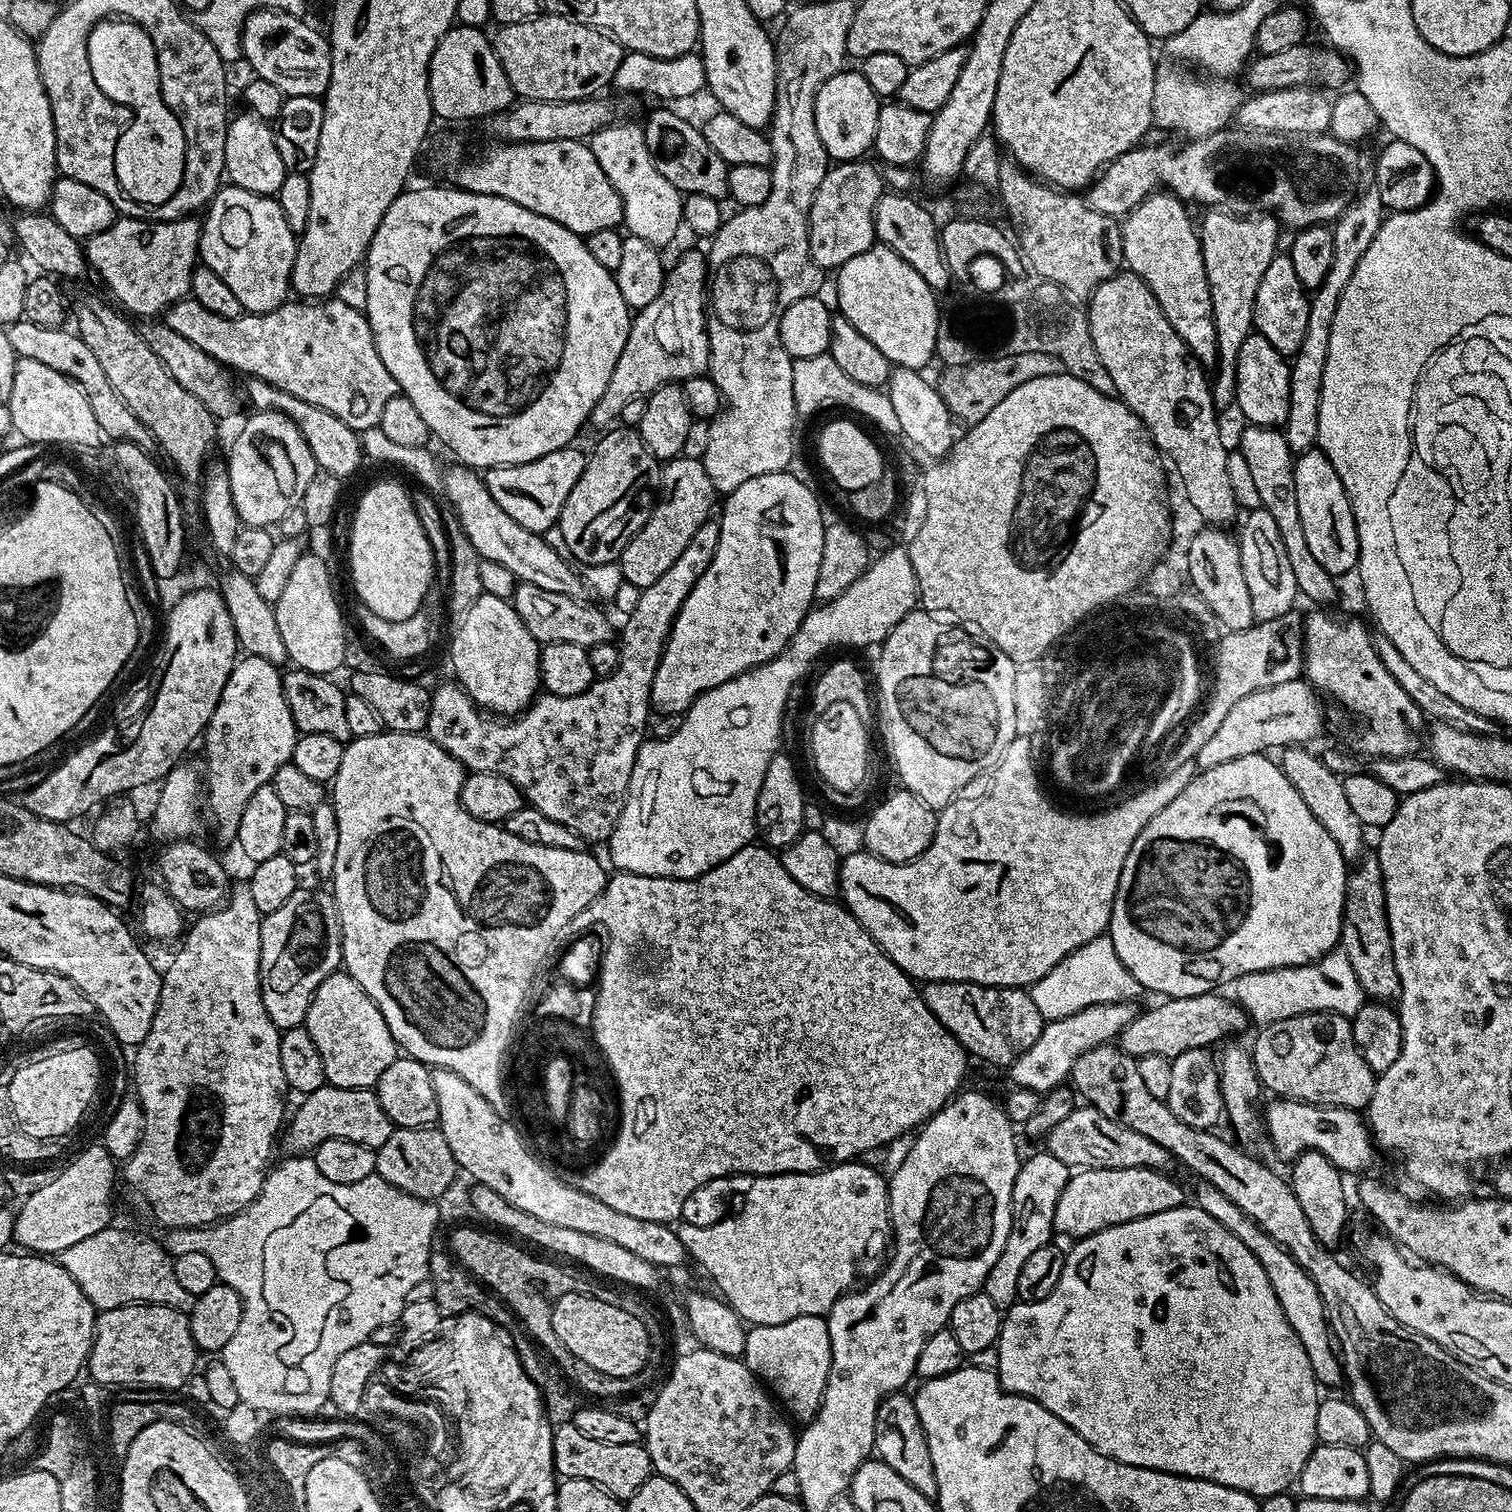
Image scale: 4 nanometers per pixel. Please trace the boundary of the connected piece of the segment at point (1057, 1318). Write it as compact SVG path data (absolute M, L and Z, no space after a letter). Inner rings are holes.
M1181 1206L1174 1210L1162 1210L1162 1214L1150 1214L1125 1224L1115 1224L1102 1229L1100 1232L1077 1239L1073 1244L1076 1245L1073 1246L1072 1252L1070 1248L1070 1251L1064 1257L1062 1278L1058 1278L1056 1289L1050 1294L1046 1294L1046 1298L1041 1300L1013 1304L1011 1308L1007 1309L1006 1315L1003 1317L1000 1326L1000 1338L996 1341L994 1347L998 1354L1000 1386L1005 1393L1029 1396L1031 1400L1038 1401L1043 1408L1050 1410L1062 1422L1069 1424L1095 1452L1101 1452L1103 1456L1109 1456L1111 1460L1117 1460L1120 1464L1129 1464L1135 1468L1153 1468L1159 1472L1169 1472L1175 1476L1188 1476L1192 1480L1209 1480L1212 1484L1221 1484L1224 1488L1237 1488L1243 1492L1250 1492L1257 1498L1278 1496L1288 1490L1291 1484L1293 1487L1297 1483L1301 1470L1304 1469L1305 1462L1310 1458L1313 1448L1318 1443L1316 1438L1316 1405L1318 1403L1316 1388L1318 1389L1318 1381L1314 1370L1310 1366L1310 1358L1306 1354L1298 1334L1294 1334L1294 1330L1274 1294L1274 1286L1270 1286L1270 1278L1266 1278L1266 1270L1262 1270L1262 1262L1258 1262L1258 1258L1254 1258L1254 1254L1250 1254L1248 1247L1242 1242L1238 1242L1238 1238L1234 1238L1234 1234L1230 1234L1230 1230L1226 1230L1226 1226L1214 1222L1214 1218L1210 1218L1210 1214L1206 1214L1206 1210L1195 1206Z

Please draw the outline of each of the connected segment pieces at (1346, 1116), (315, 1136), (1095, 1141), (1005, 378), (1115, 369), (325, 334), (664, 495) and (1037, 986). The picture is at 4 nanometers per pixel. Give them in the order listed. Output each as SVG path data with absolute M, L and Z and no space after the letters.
M1276 1098L1266 1108L1266 1132L1272 1135L1272 1144L1285 1162L1291 1162L1306 1151L1321 1152L1334 1162L1341 1173L1360 1172L1372 1164L1378 1153L1368 1121L1357 1109L1321 1106L1301 1102L1296 1098Z
M325 1086L307 1093L301 1100L304 1101L301 1102L300 1109L293 1116L291 1113L290 1119L282 1132L282 1148L284 1144L285 1153L308 1154L330 1138L346 1138L350 1142L358 1142L362 1146L375 1150L382 1147L386 1138L390 1138L390 1134L394 1131L392 1119L386 1114L386 1110L382 1110L382 1102L378 1102L373 1089Z
M1091 1106L1077 1107L1069 1121L1078 1125L1078 1160L1076 1168L1154 1168L1168 1170L1173 1167L1172 1156L1158 1142L1150 1142L1146 1134L1130 1130L1119 1120L1111 1120Z
M1046 353L1013 354L1007 356L989 356L986 360L979 360L970 366L947 366L943 369L940 380L935 386L940 392L942 402L946 402L948 412L964 426L971 426L982 422L1010 390L1022 386L1022 382L1030 382L1034 378L1058 376L1064 372L1064 364L1058 357Z
M1121 270L1099 284L1087 301L1086 313L1098 358L1114 380L1117 397L1145 424L1152 435L1152 441L1170 464L1172 459L1177 474L1184 479L1184 492L1188 495L1189 506L1196 508L1205 525L1228 526L1236 512L1238 513L1228 473L1230 448L1229 445L1224 445L1224 440L1220 437L1220 424L1216 421L1218 409L1212 403L1210 380L1209 377L1204 377L1205 369L1200 361L1188 351L1182 338L1178 338L1174 326L1170 326L1166 314L1162 314L1144 279L1135 276L1131 270Z
M194 298L175 300L162 313L162 323L170 326L170 330L182 334L198 350L206 350L210 358L231 370L233 373L245 372L245 377L265 380L270 386L278 386L278 390L286 390L286 394L294 394L294 398L302 398L302 402L310 402L346 422L356 432L367 433L367 428L375 429L382 418L382 409L390 398L398 394L396 379L386 370L382 358L378 358L378 350L374 342L372 328L368 325L367 315L354 306L346 306L346 302L335 298L316 298L311 302L285 302L279 304L273 312L254 312L238 318L222 318L222 314L214 314L214 310L206 310L202 302Z
M683 454L663 465L659 492L660 501L656 509L640 529L632 532L632 540L622 550L618 561L624 583L633 584L641 590L654 586L654 582L658 582L658 578L662 578L674 562L678 562L678 557L682 555L682 550L686 550L690 538L694 538L698 526L713 515L712 496L717 495L716 487L710 482L710 474L706 474L703 459L695 460Z
M1108 934L1078 946L1069 956L1062 958L1062 962L1058 962L1058 966L1054 966L1050 974L1038 978L1038 982L1030 986L1034 1006L1038 1006L1038 1014L1042 1014L1046 1022L1078 1014L1078 1010L1086 1010L1086 1006L1123 1000L1135 1001L1136 995L1141 995L1141 992L1140 983L1118 958L1112 937Z

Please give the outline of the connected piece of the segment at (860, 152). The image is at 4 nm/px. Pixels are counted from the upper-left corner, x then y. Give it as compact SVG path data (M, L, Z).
M841 70L829 78L818 90L814 102L814 122L818 126L818 138L822 138L822 146L826 146L829 161L843 162L845 160L859 160L867 157L873 151L874 130L878 130L878 114L882 103L881 97L874 90L870 90L870 82L858 70Z

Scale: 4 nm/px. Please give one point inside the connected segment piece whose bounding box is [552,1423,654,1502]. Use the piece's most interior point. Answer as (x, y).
(620, 1469)

